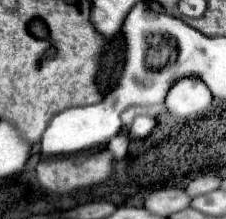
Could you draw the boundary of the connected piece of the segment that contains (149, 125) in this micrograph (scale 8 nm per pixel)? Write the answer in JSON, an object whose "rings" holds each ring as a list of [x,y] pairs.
{"rings":[[[140,115],[134,119],[132,127],[130,127],[130,135],[132,137],[138,137],[138,139],[144,139],[152,133],[152,129],[158,125],[158,121],[154,117],[148,117],[148,115]]]}

